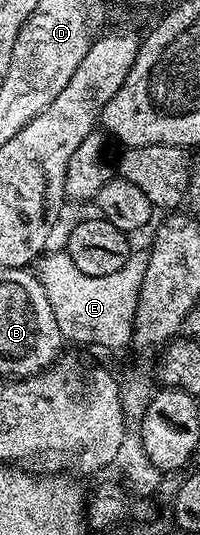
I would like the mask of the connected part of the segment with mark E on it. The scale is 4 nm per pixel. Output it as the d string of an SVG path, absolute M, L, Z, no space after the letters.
M62 249L47 250L36 263L38 280L44 293L48 293L48 305L52 305L52 313L56 313L56 325L60 325L63 340L95 343L98 347L122 347L133 340L134 314L145 272L145 258L138 253L131 254L124 269L116 269L116 273L108 273L108 277L88 277L88 273L80 273L72 257Z

